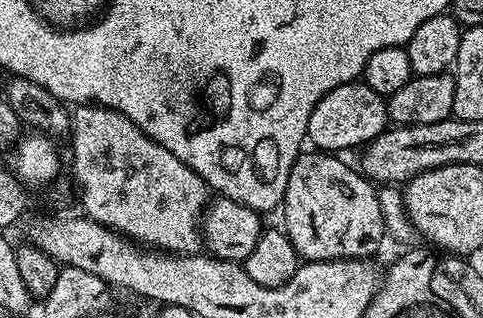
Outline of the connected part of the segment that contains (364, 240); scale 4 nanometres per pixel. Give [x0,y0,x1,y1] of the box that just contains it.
[280,152,387,262]

